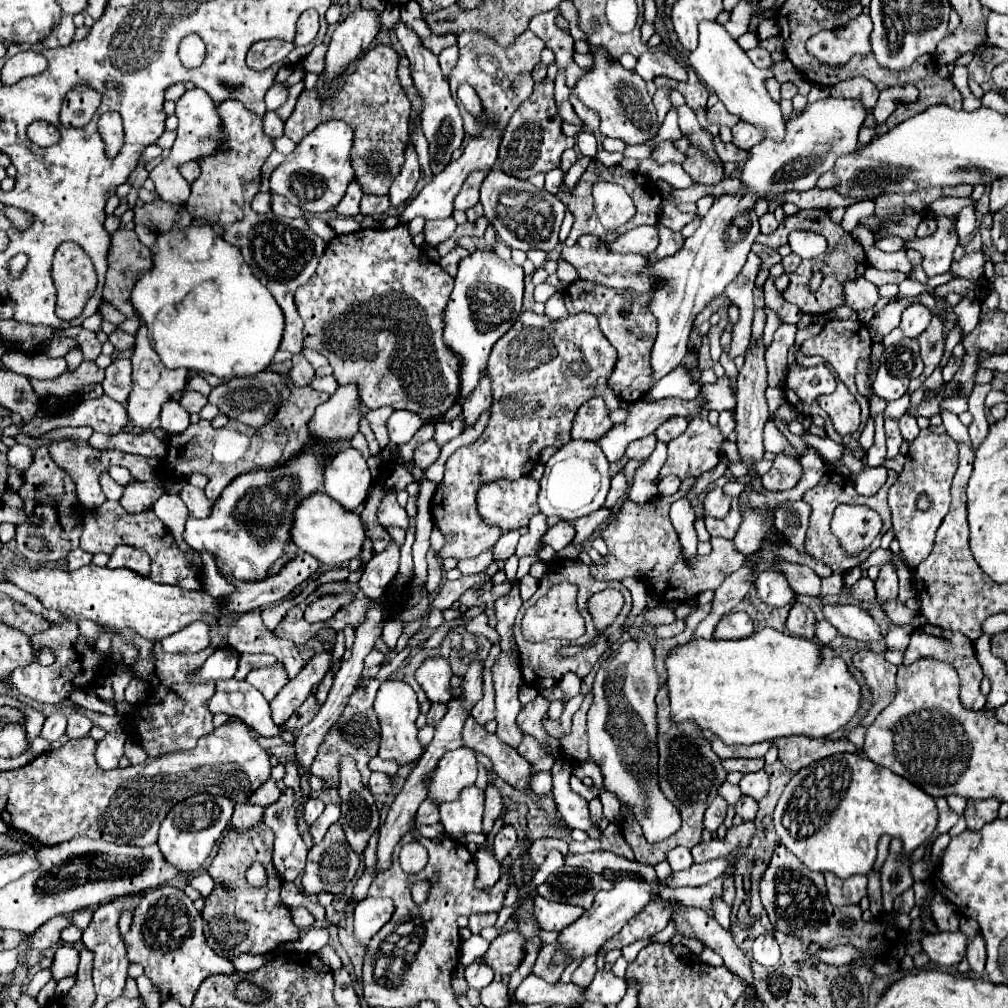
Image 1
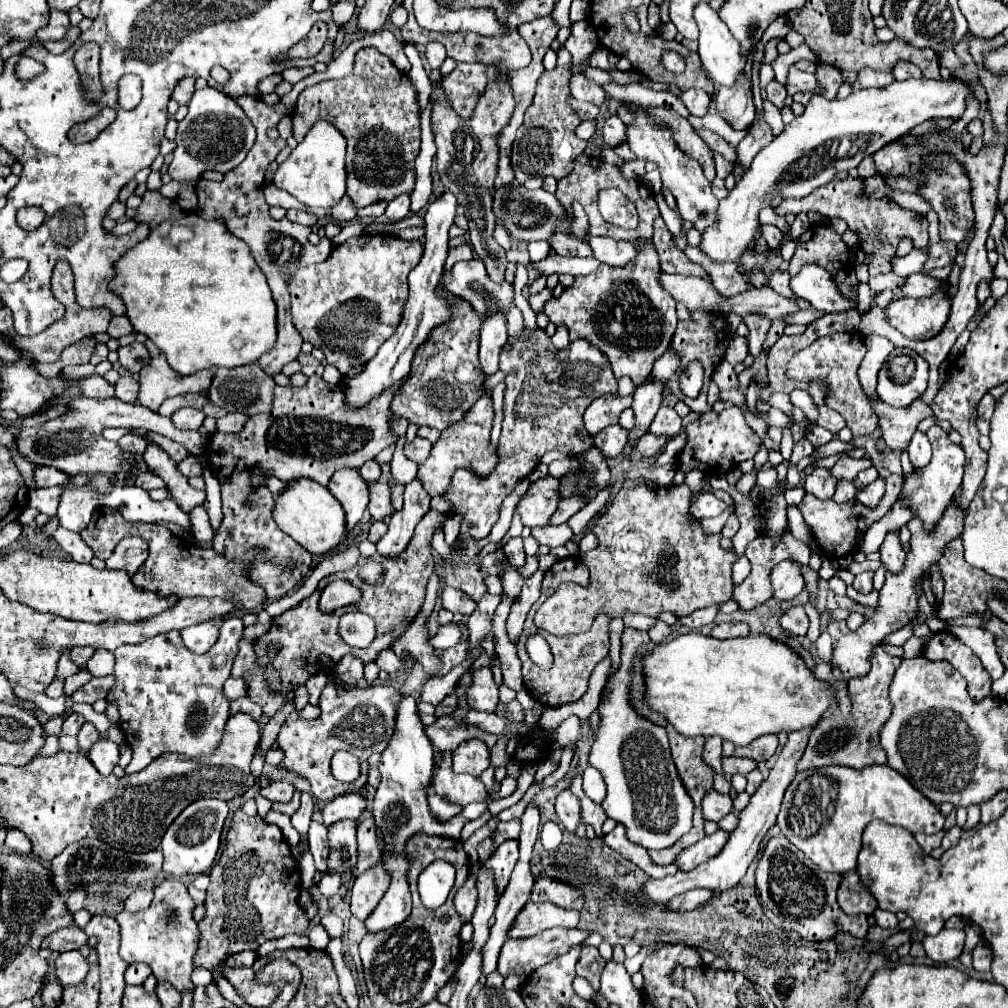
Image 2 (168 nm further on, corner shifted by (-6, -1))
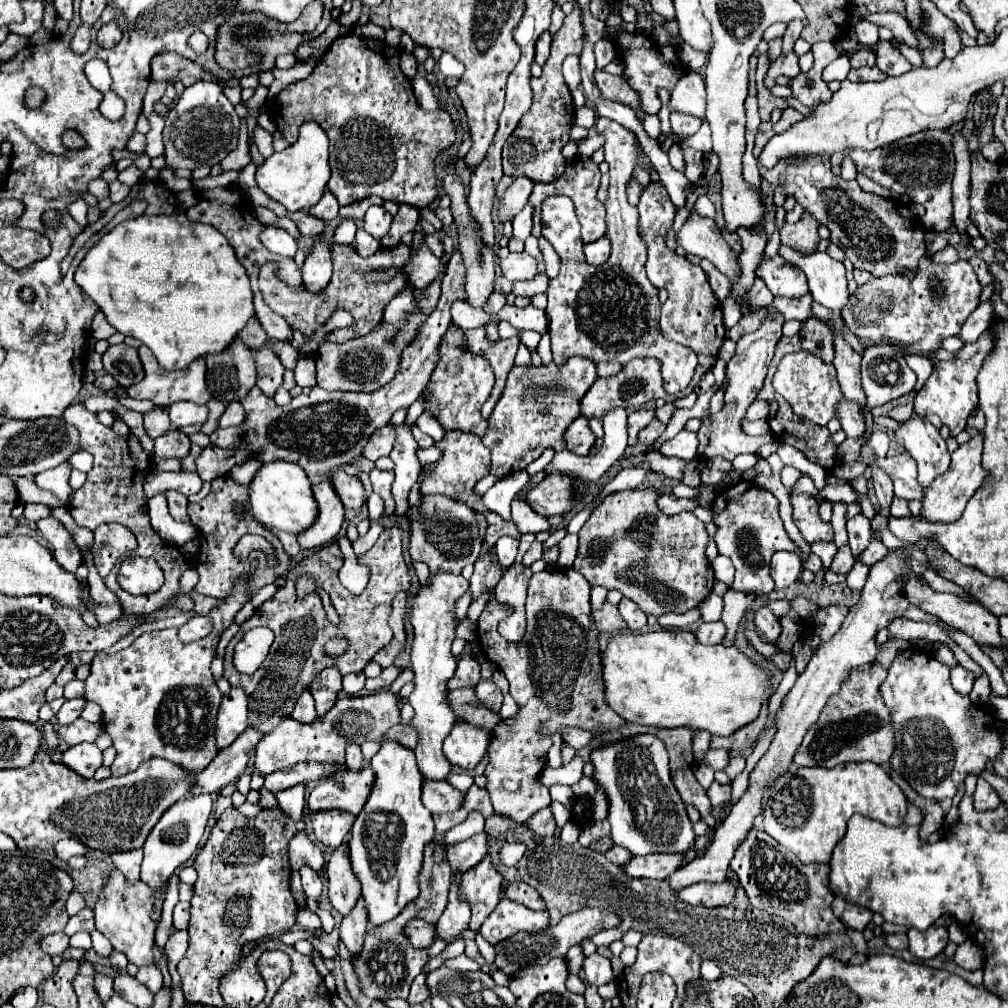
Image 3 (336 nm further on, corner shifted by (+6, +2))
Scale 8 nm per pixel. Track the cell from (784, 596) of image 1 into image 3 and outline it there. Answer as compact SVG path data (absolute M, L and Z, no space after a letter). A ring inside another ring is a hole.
M777 552L771 558L771 578L775 580L775 590L789 588L801 574L801 560L791 552Z

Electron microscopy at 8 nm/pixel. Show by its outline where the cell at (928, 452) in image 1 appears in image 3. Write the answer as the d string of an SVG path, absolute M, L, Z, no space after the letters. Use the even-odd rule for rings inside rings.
M911 416L907 422L901 424L901 428L895 432L899 444L911 452L911 456L917 460L919 476L917 482L925 490L931 486L931 482L945 474L951 464L951 454L947 450L947 444L939 430L921 416Z

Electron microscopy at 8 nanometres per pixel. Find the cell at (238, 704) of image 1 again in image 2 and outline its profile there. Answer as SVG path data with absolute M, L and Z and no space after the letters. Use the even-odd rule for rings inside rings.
M229 677L229 679L225 681L225 695L227 695L231 701L235 701L237 697L247 695L247 683L245 683L243 679L233 679L233 677Z

